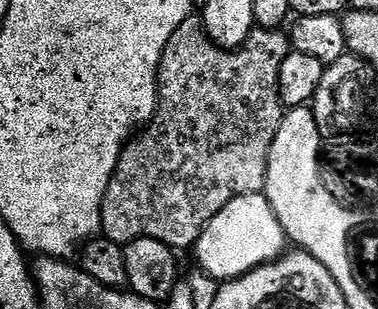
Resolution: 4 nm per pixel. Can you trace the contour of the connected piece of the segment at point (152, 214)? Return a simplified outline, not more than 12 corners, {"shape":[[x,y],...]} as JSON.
{"shape":[[283,29],[164,49],[103,237],[177,252],[263,194],[286,108]]}

